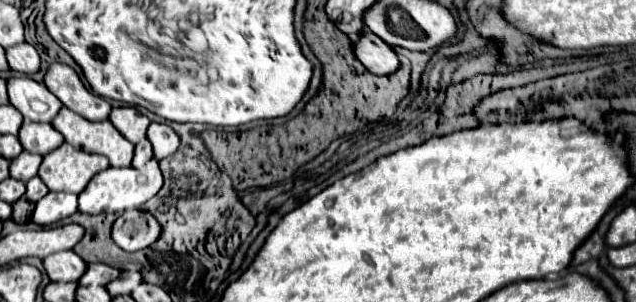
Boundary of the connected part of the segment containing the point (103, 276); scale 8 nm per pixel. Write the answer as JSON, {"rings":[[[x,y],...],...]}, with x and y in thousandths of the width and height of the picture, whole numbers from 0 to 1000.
{"rings":[[[140,874],[137,881],[137,901],[127,914],[124,940],[131,947],[140,947],[140,940],[159,940],[159,927],[175,927],[178,914],[168,901],[168,887],[156,887],[159,874]]]}

